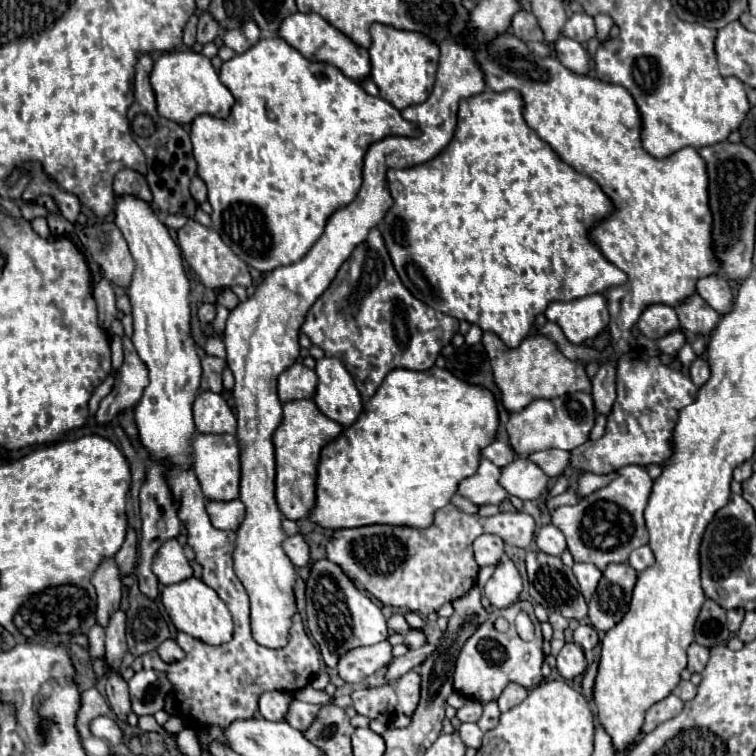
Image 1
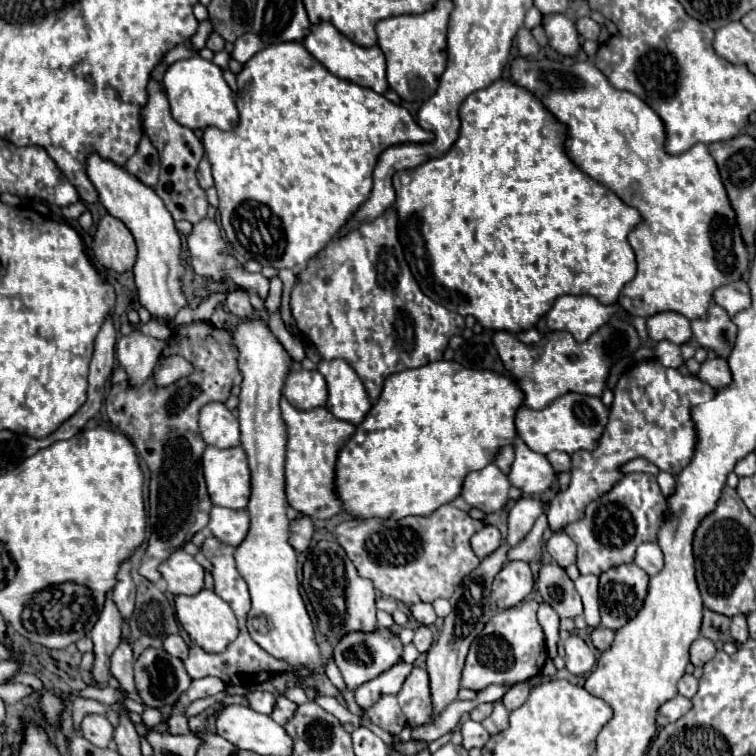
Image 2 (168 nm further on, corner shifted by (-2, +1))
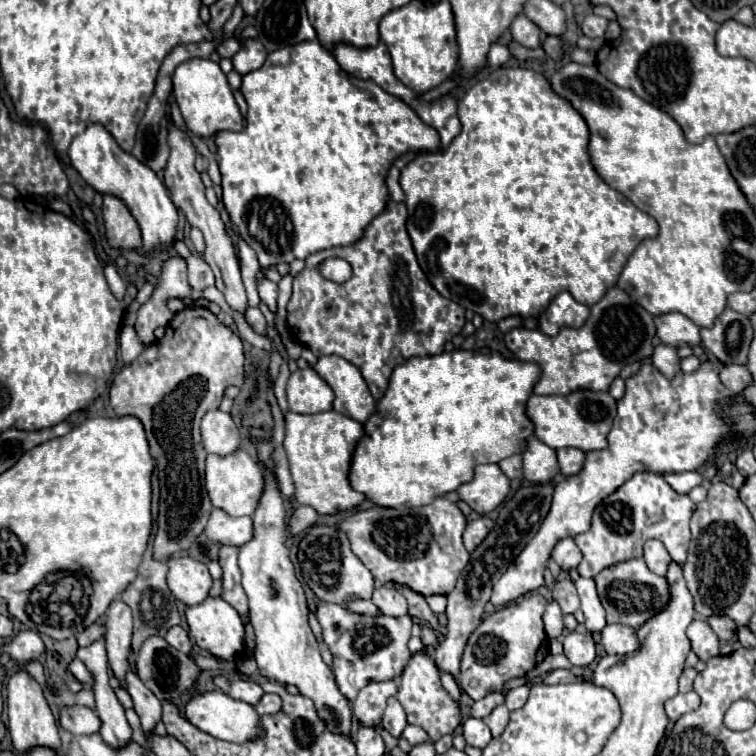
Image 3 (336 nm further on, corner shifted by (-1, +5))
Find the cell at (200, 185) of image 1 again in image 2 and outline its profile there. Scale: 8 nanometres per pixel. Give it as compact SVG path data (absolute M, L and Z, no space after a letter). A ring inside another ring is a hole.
M204 158L198 166L198 172L196 172L196 178L198 178L198 184L202 190L208 190L210 186L214 186L214 180L212 180L212 172L210 172L210 164L208 160Z

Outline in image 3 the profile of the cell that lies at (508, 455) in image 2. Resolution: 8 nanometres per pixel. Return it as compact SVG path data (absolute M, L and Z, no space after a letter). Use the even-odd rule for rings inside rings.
M519 454L509 456L499 462L499 468L505 472L507 478L523 478L523 458Z

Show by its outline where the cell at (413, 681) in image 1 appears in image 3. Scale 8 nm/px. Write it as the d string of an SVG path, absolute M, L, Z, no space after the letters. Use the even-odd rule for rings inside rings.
M417 652L411 656L409 664L405 666L399 678L399 692L397 700L403 704L407 712L407 722L423 728L429 734L429 740L437 742L445 734L453 734L461 724L461 708L459 702L449 696L449 692L441 686L439 668L435 666L433 658L425 652Z

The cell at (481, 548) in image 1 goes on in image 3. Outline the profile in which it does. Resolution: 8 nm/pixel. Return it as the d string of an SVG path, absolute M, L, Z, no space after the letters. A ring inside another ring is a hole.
M481 516L477 520L471 520L463 532L463 544L469 552L473 552L489 534L489 530L493 528L493 522L487 516Z

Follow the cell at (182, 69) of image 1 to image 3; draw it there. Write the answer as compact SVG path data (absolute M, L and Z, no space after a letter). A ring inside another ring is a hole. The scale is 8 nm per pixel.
M195 58L179 64L179 68L173 74L173 94L177 98L183 120L193 134L201 138L209 138L221 130L231 130L231 132L243 130L243 118L229 88L227 76L213 60Z

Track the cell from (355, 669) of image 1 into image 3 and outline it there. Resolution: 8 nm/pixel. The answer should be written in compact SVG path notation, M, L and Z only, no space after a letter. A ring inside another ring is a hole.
M317 602L317 620L323 630L323 640L327 642L331 654L333 654L333 674L335 682L341 690L341 694L353 702L357 698L357 692L367 686L369 682L381 682L381 680L393 680L401 676L405 664L411 658L411 652L407 648L407 640L411 636L411 616L365 616L365 614L353 614L347 608L335 604L335 602Z

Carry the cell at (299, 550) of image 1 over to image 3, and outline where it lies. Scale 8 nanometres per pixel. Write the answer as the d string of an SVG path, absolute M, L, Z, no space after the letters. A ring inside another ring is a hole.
M299 506L293 516L291 516L291 522L289 522L289 528L291 528L291 534L297 536L299 532L305 532L307 528L311 528L315 522L317 522L319 514L311 508L311 506Z

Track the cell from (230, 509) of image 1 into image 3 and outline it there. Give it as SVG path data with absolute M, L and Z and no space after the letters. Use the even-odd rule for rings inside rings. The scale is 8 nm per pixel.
M213 508L211 518L205 526L205 534L209 536L209 540L215 540L217 544L243 546L253 538L253 522L249 516L233 518L227 512Z

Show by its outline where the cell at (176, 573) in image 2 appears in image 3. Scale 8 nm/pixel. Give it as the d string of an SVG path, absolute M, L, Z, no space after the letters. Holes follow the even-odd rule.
M173 556L169 558L167 584L175 598L181 600L185 606L197 606L209 596L213 578L205 564L199 564L189 556Z

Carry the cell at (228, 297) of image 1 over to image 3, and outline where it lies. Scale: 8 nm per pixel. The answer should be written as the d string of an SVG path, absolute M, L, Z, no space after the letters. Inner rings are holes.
M247 308L247 316L245 316L247 324L261 336L267 334L267 320L263 316L263 312L259 308Z

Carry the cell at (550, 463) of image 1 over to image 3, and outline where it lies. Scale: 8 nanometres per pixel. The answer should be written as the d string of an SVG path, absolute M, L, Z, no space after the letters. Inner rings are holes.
M561 448L557 450L559 456L559 466L561 466L561 474L563 476L573 476L579 474L585 462L585 452L577 450L577 448Z

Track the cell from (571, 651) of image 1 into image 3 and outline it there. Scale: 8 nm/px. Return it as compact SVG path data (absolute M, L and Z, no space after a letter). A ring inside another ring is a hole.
M569 632L563 640L565 656L573 666L589 666L595 660L595 640L591 634Z

